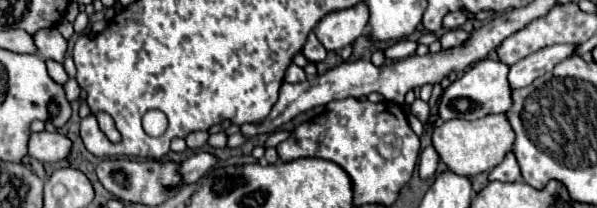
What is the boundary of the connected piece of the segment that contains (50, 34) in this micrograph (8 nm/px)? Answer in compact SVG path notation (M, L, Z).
M50 27L50 29L38 29L34 35L34 45L38 49L38 53L44 57L44 59L54 59L54 61L64 61L64 53L68 49L68 43L66 39L60 35L60 31L56 27Z

